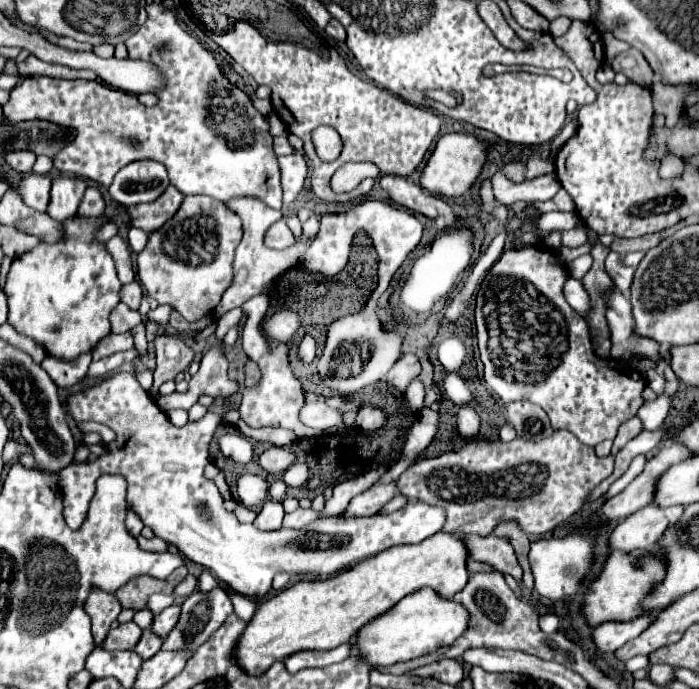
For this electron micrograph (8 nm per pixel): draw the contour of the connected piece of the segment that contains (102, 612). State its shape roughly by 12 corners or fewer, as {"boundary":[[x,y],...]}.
{"boundary":[[91,591],[85,611],[91,615],[95,645],[101,645],[121,613],[115,595]]}

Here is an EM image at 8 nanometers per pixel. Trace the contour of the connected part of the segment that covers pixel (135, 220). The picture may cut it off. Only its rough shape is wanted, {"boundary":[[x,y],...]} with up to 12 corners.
{"boundary":[[173,185],[153,203],[129,207],[131,225],[159,231],[183,203]]}

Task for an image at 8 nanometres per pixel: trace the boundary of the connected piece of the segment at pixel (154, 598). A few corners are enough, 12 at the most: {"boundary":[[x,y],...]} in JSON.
{"boundary":[[155,593],[147,601],[151,613],[161,613],[173,605],[173,595]]}

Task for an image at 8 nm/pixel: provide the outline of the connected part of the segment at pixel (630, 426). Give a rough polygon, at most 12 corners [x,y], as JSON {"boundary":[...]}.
{"boundary":[[639,417],[621,425],[611,455],[617,455],[627,441],[641,431]]}

